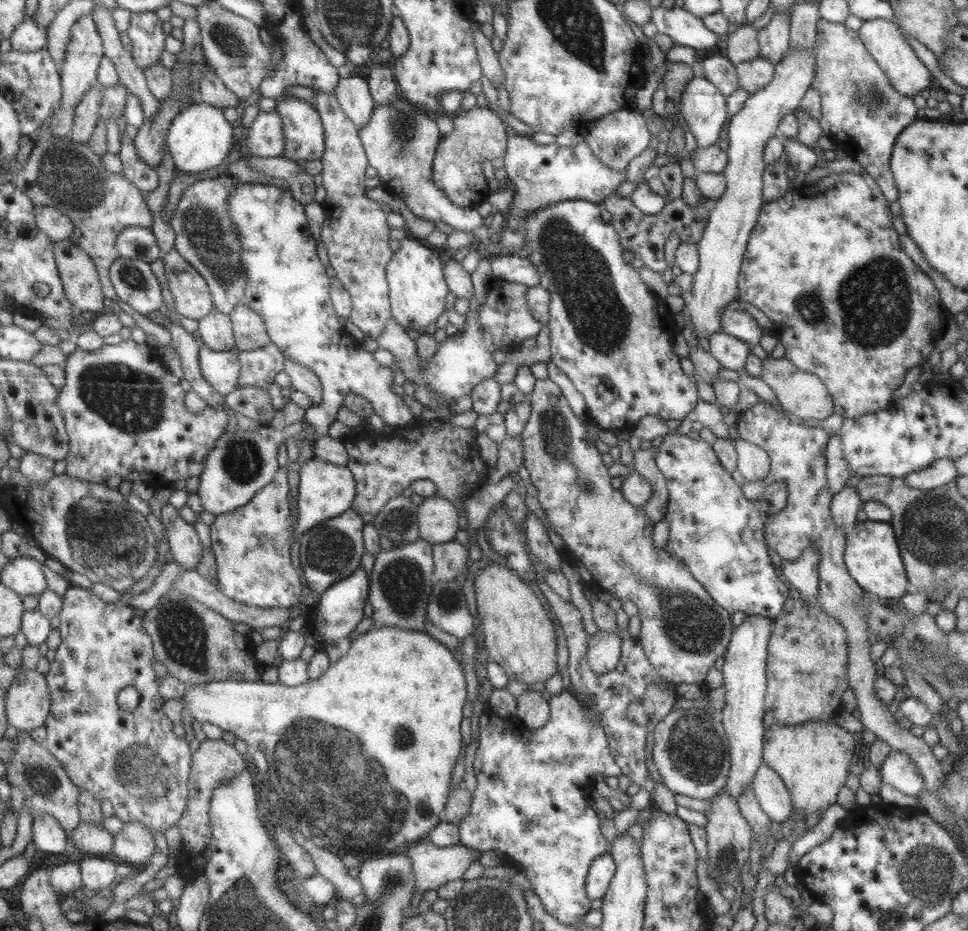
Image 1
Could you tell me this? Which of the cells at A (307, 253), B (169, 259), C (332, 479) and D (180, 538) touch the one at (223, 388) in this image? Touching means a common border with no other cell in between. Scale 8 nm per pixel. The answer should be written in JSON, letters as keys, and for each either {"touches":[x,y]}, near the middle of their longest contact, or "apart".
{"A":"apart","B":"apart","C":"apart","D":"apart"}

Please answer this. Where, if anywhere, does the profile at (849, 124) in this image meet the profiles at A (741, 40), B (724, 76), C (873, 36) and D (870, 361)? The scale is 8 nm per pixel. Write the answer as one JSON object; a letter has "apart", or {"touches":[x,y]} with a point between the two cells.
{"A":"apart","B":"apart","C":{"touches":[880,67]},"D":{"touches":[877,185]}}

